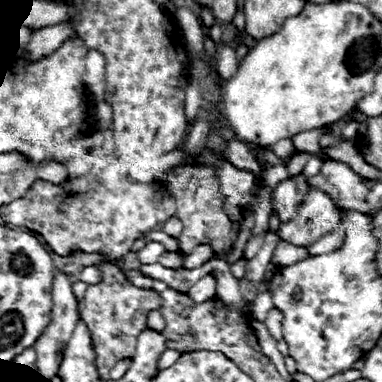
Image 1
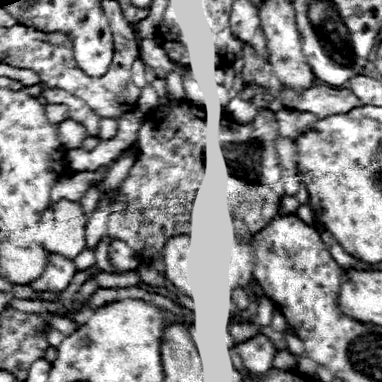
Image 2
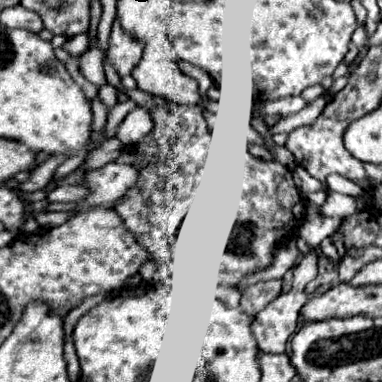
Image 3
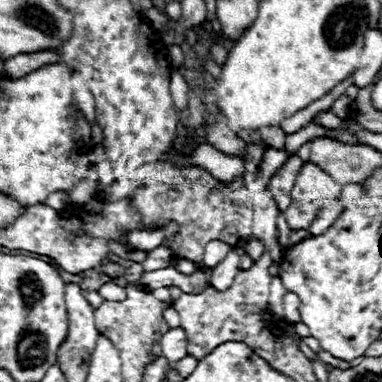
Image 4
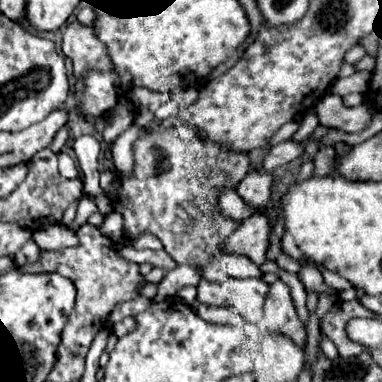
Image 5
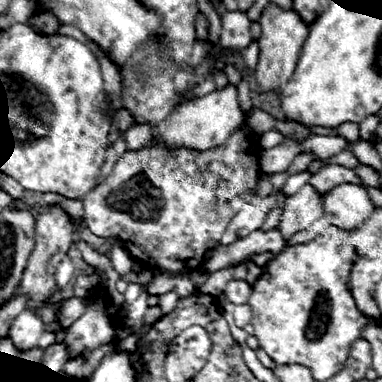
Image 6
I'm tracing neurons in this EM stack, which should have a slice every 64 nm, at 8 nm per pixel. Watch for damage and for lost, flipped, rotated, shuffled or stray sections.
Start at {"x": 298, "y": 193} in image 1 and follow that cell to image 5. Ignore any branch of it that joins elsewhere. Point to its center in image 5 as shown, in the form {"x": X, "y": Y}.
{"x": 172, "y": 191}

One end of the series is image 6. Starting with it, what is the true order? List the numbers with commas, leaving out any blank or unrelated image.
6, 2, 3, 5, 4, 1

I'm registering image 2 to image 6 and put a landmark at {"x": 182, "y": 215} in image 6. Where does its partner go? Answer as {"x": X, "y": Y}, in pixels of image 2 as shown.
{"x": 180, "y": 166}

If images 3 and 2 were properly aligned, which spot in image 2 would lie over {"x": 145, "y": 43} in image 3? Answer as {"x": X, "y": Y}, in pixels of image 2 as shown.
{"x": 37, "y": 250}

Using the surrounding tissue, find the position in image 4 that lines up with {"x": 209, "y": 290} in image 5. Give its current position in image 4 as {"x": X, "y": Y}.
{"x": 289, "y": 215}

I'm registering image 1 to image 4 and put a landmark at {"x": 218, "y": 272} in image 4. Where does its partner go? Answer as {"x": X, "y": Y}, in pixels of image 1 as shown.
{"x": 205, "y": 275}

